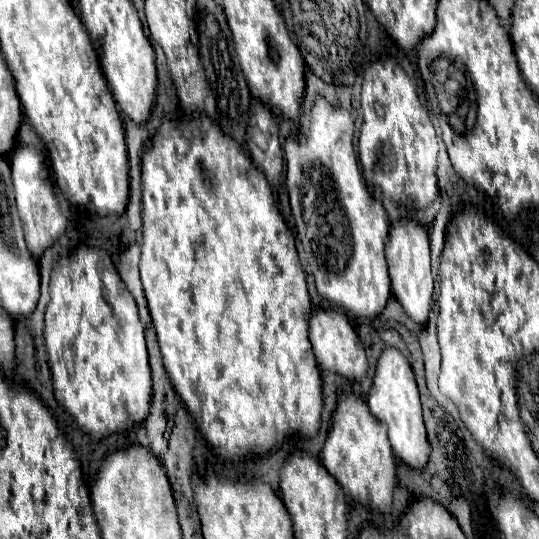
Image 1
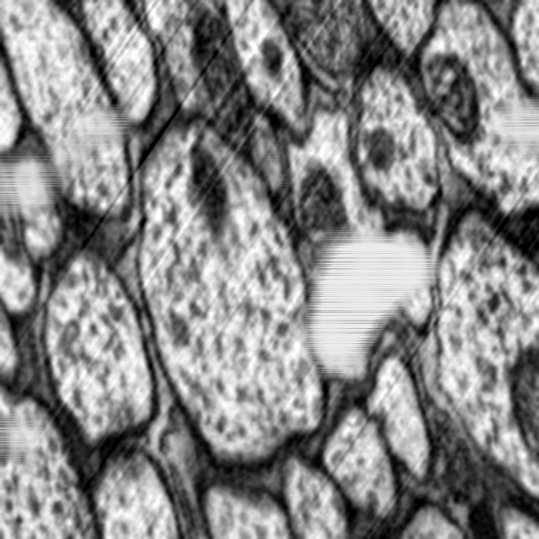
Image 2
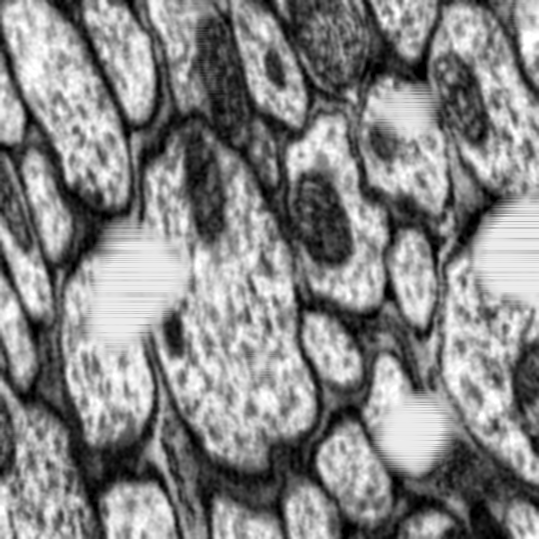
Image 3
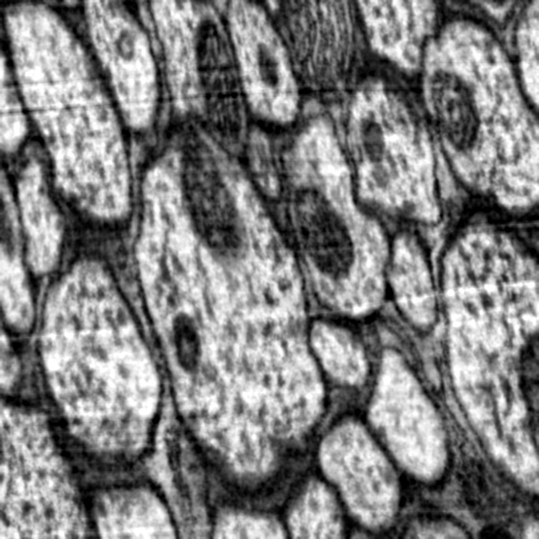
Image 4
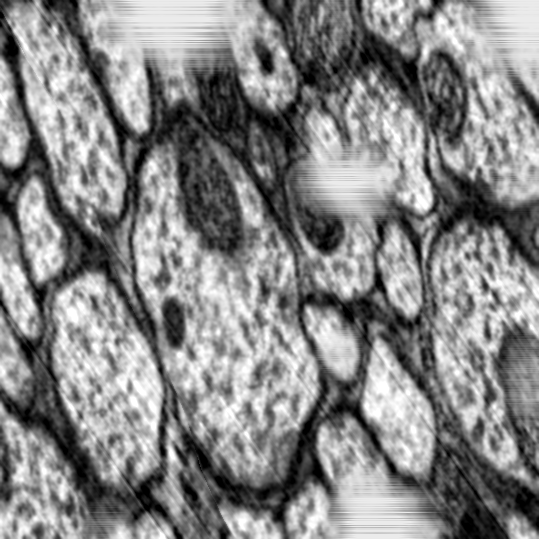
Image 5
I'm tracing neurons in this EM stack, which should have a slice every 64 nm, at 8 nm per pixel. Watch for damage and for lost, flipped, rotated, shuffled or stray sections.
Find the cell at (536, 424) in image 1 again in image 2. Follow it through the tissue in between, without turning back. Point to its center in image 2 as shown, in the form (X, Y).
(496, 314)

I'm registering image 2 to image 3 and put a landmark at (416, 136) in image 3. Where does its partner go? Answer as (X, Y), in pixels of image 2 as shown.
(408, 137)

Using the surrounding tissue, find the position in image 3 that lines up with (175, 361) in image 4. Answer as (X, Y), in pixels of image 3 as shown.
(164, 352)

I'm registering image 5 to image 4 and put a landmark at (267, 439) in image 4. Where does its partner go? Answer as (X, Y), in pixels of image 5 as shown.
(261, 427)

